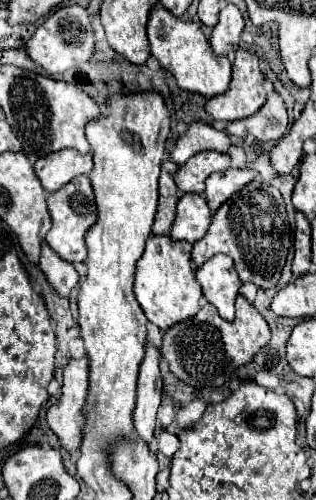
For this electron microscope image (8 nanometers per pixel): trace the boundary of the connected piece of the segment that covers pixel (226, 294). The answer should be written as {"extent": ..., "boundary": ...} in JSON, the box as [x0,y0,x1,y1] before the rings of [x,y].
{"extent":[196,253,242,321],"boundary":[[[218,253],[202,267],[196,269],[196,281],[200,283],[204,297],[218,309],[220,317],[226,321],[234,319],[234,299],[242,281],[234,269],[230,257]]]}

